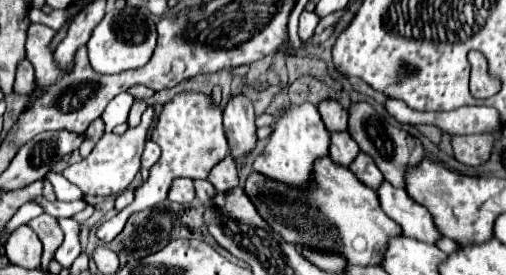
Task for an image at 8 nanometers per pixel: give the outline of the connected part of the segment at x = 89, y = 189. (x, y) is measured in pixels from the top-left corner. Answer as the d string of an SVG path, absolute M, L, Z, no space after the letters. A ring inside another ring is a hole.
M147 108L143 112L139 126L127 128L127 132L123 132L123 134L113 134L113 132L103 134L101 140L95 144L93 152L85 160L81 160L73 166L67 166L63 170L63 176L69 182L73 182L75 186L79 186L83 194L89 194L89 196L109 196L109 194L119 194L119 192L127 190L129 184L133 182L135 174L141 168L141 154L143 154L143 148L147 142L147 132L149 132L153 118L155 118L155 112L151 108Z

